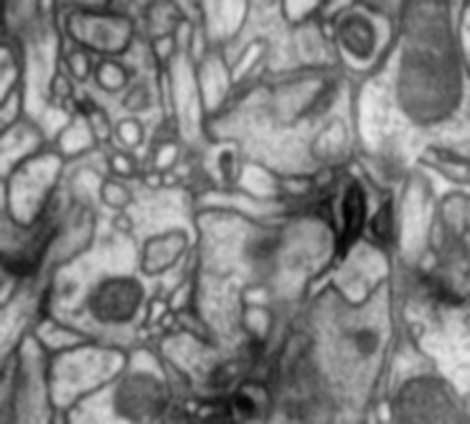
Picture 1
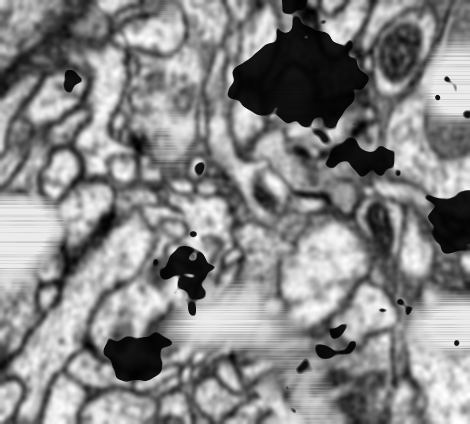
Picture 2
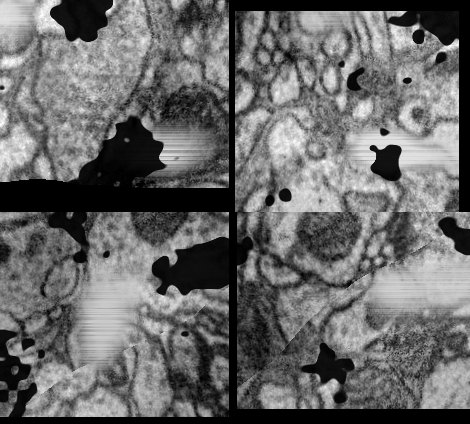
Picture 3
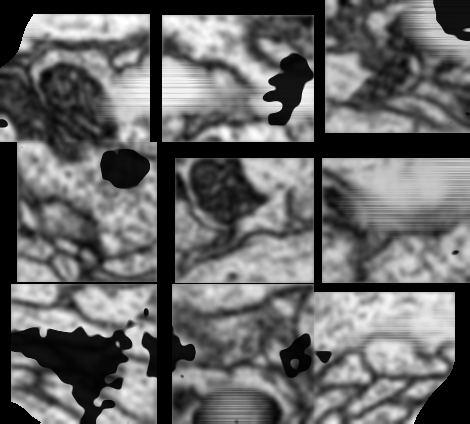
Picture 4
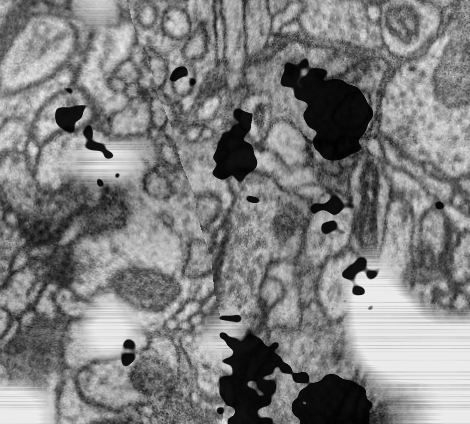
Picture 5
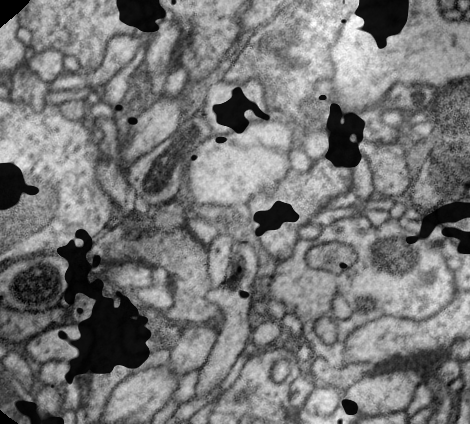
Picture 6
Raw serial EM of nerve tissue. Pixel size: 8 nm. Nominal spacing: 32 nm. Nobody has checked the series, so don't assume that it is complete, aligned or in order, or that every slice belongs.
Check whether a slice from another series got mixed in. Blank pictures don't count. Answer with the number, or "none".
4

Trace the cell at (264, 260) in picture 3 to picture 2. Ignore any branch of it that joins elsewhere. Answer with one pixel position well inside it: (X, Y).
(90, 371)

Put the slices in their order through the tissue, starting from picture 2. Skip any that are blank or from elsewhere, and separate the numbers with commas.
2, 6, 1, 5, 3

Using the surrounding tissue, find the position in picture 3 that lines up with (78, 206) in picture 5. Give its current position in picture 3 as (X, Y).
(251, 187)

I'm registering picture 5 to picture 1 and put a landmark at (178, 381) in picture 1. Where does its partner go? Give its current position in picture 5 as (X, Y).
(188, 371)

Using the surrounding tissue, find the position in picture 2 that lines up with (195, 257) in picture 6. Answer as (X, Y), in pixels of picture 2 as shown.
(300, 182)

